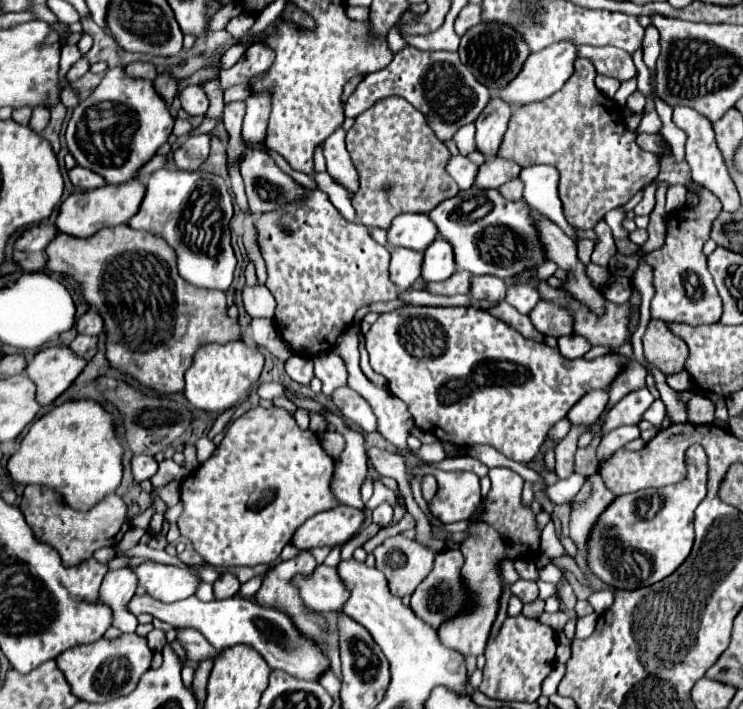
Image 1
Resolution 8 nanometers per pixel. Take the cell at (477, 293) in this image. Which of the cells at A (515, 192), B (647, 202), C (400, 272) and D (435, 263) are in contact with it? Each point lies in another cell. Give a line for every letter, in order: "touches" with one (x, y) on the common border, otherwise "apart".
A: apart
B: apart
C: apart
D: apart

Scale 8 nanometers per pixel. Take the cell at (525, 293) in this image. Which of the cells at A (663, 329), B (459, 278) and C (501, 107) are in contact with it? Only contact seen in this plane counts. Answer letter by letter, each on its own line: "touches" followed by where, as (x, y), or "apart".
A: apart
B: apart
C: apart

